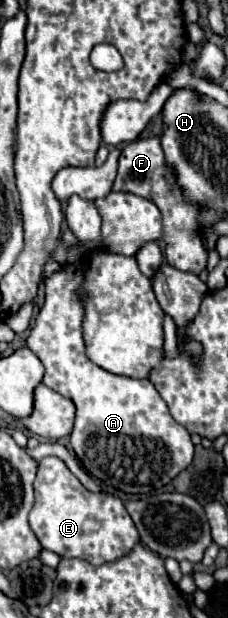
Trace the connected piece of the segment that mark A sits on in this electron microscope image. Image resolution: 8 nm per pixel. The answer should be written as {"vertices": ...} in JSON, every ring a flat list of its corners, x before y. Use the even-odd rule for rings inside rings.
{"vertices":[[82,262,62,266,62,270,44,278,44,286,46,286,44,304,36,314,36,322,30,328,26,346,42,360,46,368,42,382,48,388,70,398,76,406,76,420,74,420,74,430,70,434,70,444,76,456,80,458,84,470,94,478,102,480,106,486,116,488,120,492,148,494,166,486,176,474,180,474,192,462,194,444,190,440,190,432,170,416,166,402,162,400,162,396,148,378,134,380,128,376,118,376,106,372,104,368,88,360,86,342,82,336,82,322,86,312,84,302,88,300,88,294,84,290,84,278,86,278,86,270]]}

